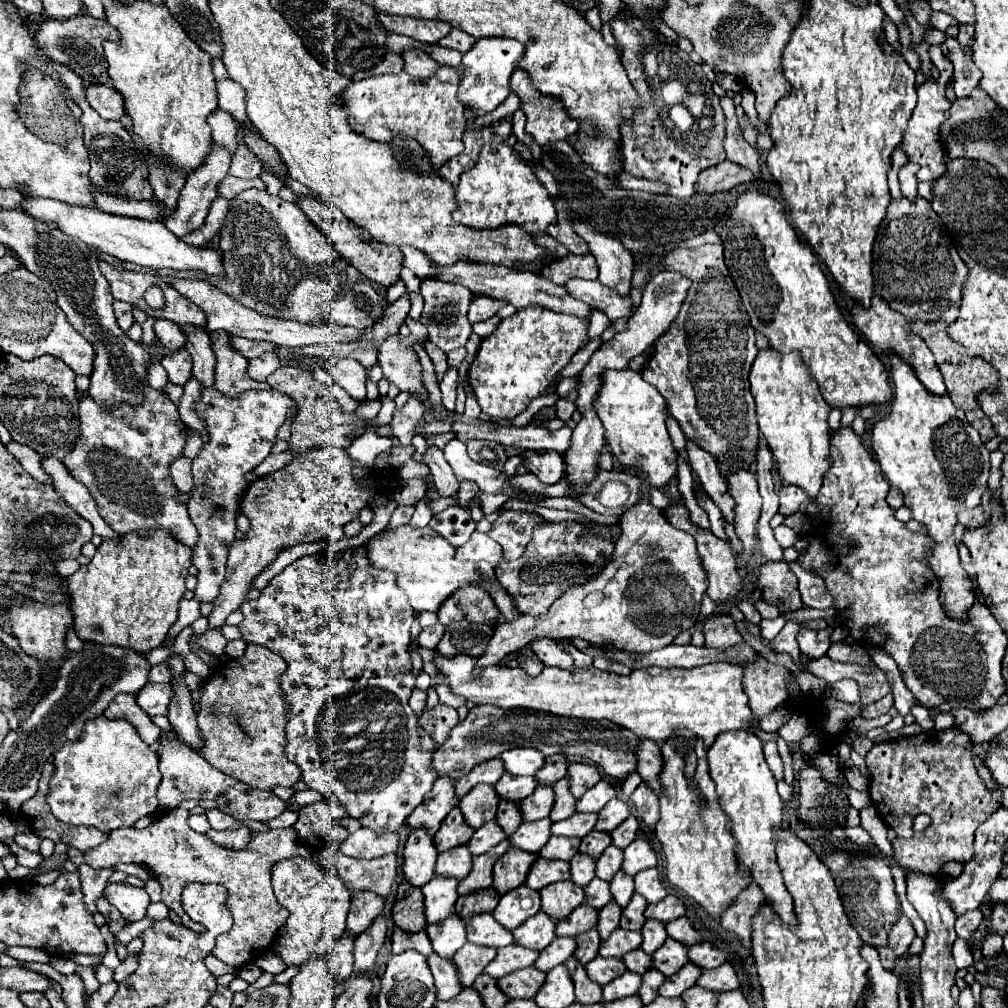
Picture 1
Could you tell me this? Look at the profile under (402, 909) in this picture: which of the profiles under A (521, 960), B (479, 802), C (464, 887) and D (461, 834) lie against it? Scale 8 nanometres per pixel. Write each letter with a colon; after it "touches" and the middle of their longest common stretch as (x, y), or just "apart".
A: apart
B: apart
C: apart
D: apart

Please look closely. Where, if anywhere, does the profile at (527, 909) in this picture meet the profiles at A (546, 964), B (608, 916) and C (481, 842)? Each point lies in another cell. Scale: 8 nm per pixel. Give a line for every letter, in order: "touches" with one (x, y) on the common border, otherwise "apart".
A: apart
B: apart
C: apart

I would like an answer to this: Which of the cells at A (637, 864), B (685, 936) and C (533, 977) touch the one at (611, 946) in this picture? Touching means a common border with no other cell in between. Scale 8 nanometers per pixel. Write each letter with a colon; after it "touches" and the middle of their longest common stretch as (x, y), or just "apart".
A: apart
B: apart
C: apart

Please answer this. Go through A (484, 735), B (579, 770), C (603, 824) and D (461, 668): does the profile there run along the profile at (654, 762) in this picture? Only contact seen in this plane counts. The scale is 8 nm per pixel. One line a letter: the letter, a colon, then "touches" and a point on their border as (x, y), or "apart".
A: touches (634, 755)
B: apart
C: apart
D: touches (650, 739)

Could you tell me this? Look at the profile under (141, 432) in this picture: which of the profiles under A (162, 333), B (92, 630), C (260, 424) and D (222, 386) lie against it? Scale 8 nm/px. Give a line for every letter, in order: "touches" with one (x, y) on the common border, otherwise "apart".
A: apart
B: touches (157, 530)
C: touches (195, 526)
D: apart

